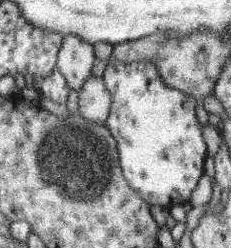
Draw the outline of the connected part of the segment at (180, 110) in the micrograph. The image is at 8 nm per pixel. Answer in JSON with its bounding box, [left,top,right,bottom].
[103,58,212,209]

